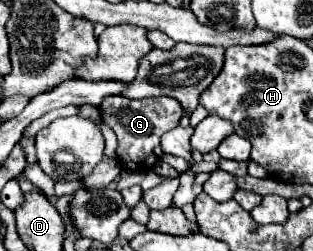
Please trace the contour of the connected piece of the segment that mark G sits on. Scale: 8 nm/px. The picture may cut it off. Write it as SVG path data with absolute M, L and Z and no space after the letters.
M109 96L99 106L101 120L113 128L117 134L119 146L117 146L117 160L125 170L131 172L147 172L157 162L157 156L153 154L153 148L159 146L159 138L163 132L173 130L183 114L183 108L173 98L141 98L131 100L125 96Z

